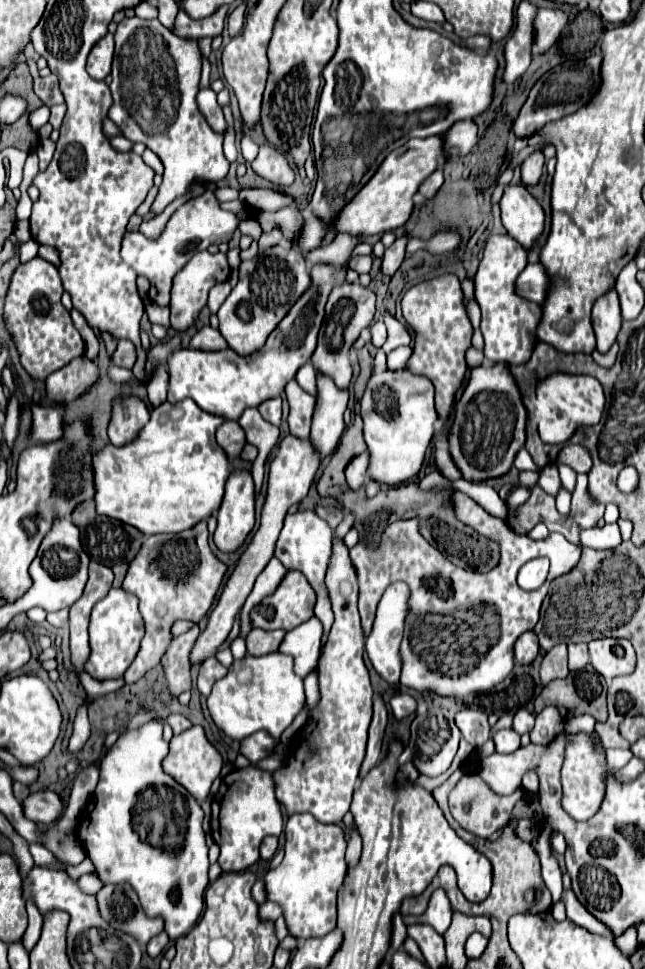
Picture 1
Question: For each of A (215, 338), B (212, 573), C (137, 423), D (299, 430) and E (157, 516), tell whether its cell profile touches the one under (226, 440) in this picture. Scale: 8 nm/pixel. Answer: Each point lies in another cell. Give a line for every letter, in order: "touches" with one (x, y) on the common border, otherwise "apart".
A: apart
B: apart
C: apart
D: apart
E: touches (219, 444)

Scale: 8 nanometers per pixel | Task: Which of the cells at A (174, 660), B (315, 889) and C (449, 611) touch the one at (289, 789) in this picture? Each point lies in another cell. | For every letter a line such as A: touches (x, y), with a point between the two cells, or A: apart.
A: apart
B: touches (314, 817)
C: touches (357, 593)

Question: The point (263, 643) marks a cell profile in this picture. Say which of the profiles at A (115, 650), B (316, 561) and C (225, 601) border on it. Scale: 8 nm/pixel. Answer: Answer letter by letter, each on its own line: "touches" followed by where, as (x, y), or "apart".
A: apart
B: apart
C: apart

